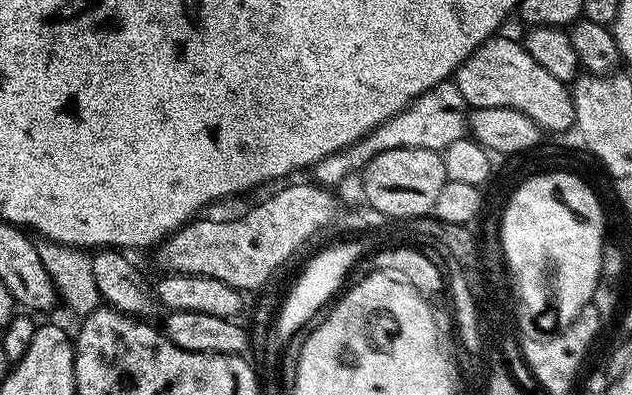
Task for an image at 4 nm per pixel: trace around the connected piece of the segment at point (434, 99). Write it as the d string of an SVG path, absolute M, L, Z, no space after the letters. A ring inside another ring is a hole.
M447 80L436 84L428 92L415 98L410 105L404 107L396 116L380 124L370 134L366 134L358 142L345 146L332 156L324 156L312 167L313 181L319 186L335 188L345 178L350 178L365 170L366 165L380 152L399 150L400 148L424 148L425 150L446 151L454 140L467 137L468 107L460 92L457 81Z

